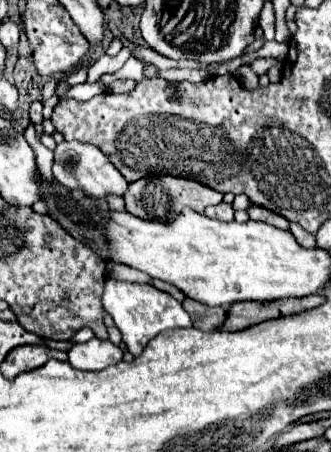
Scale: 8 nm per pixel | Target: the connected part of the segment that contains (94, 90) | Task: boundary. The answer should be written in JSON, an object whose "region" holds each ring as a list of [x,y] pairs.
{"region":[[[84,82],[82,84],[67,88],[67,92],[65,92],[61,98],[73,98],[73,100],[79,100],[79,102],[83,102],[83,100],[89,100],[89,98],[93,98],[95,94],[101,94],[106,90],[107,86],[105,86],[103,82]]]}

